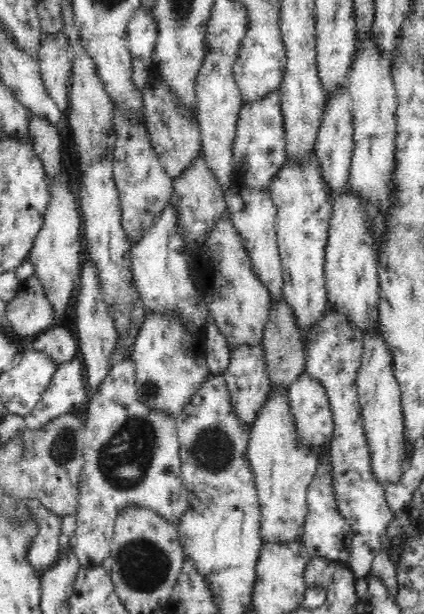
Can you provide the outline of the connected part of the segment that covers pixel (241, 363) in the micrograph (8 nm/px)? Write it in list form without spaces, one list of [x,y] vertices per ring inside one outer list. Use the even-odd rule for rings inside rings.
[[[239,345],[230,350],[230,361],[227,370],[222,374],[227,383],[227,389],[231,395],[231,405],[241,421],[252,428],[253,421],[259,409],[265,404],[267,395],[270,393],[271,381],[267,375],[267,361],[265,361],[263,345]]]

